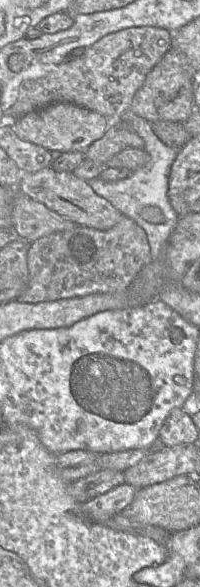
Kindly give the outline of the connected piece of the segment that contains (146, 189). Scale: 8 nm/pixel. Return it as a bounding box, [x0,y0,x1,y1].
[86,110,179,259]

